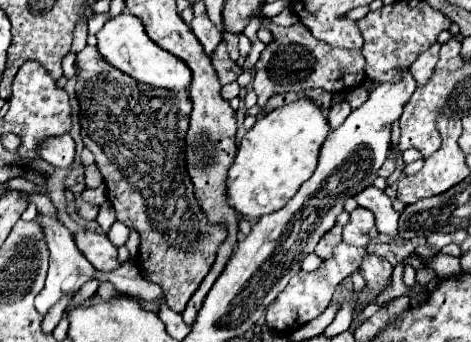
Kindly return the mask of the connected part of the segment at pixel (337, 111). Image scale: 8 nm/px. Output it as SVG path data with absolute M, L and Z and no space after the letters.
M346 100L334 102L332 108L330 108L330 112L328 112L328 124L330 124L330 128L336 130L346 120L348 114L350 114L350 106L348 106Z

